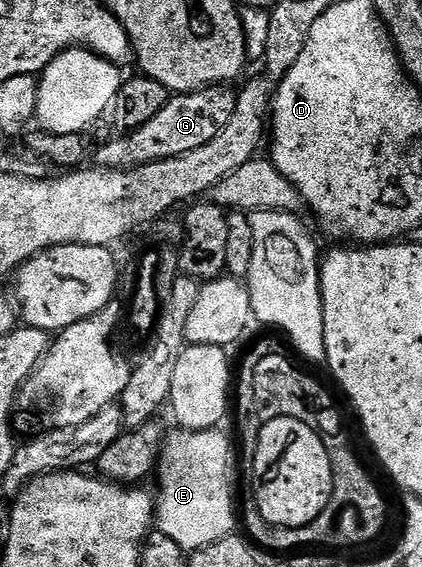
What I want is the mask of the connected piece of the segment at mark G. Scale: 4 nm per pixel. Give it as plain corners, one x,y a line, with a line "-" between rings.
212,85
201,91
189,91
168,98
165,109
145,125
135,131
120,134
120,139
108,138
97,151
97,163
101,167
112,167
114,171
127,171
130,167
140,167
146,163
156,163
169,157
201,149
208,141
213,141
229,117
235,112
236,92
227,85

